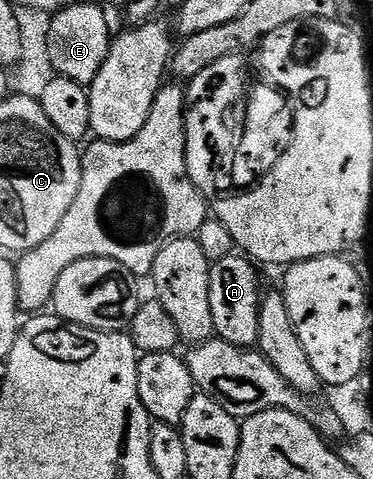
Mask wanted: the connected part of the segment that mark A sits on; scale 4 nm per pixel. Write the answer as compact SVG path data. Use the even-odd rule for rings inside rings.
M235 253L226 256L226 260L218 260L210 266L210 316L215 337L223 342L229 342L235 346L252 348L258 340L258 312L260 311L260 278L256 275L257 267L247 257L237 256Z

